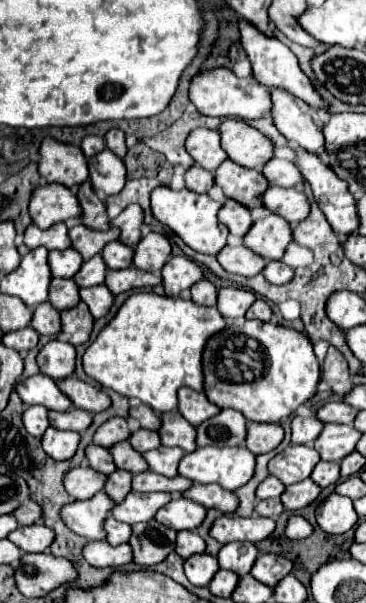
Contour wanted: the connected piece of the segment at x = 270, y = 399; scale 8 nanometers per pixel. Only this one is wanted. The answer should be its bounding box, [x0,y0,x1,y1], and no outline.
[203,319,321,423]

